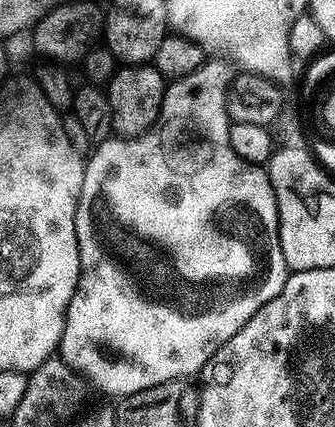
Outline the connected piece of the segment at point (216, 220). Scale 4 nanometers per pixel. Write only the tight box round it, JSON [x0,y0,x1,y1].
[59,59,287,399]

